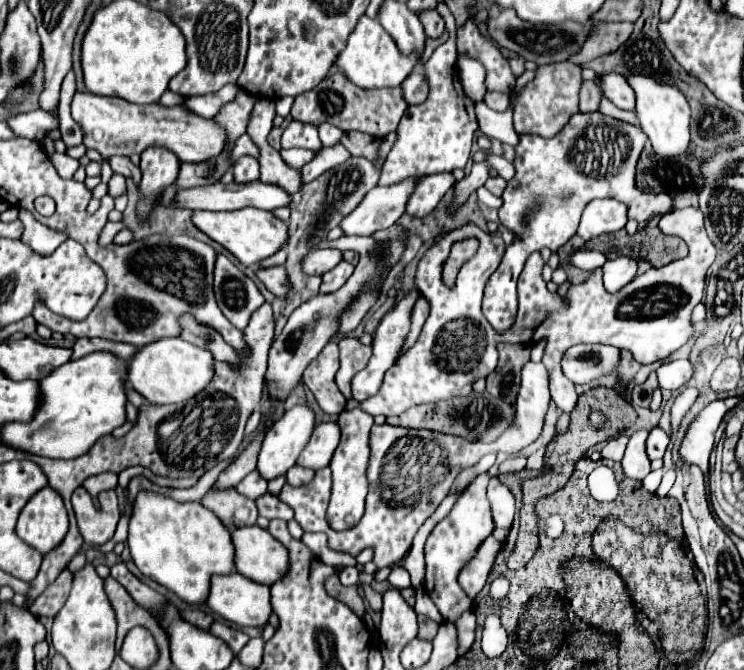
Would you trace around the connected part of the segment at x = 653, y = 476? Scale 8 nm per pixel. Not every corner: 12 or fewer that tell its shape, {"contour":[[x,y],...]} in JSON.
{"contour":[[653,470],[643,480],[645,486],[651,494],[655,494],[663,470]]}

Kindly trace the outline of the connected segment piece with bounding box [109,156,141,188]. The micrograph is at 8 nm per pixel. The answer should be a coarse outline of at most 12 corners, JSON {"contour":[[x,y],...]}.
{"contour":[[127,156],[109,158],[113,172],[133,178],[139,188],[141,168]]}

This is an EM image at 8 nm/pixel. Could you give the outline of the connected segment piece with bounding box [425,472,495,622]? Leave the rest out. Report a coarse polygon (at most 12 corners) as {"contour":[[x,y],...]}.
{"contour":[[479,474],[425,544],[427,594],[447,622],[471,608],[457,576],[495,528]]}

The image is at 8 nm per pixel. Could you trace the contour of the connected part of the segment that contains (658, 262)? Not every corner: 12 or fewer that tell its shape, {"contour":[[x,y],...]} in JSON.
{"contour":[[659,216],[629,236],[625,230],[601,234],[587,248],[609,258],[619,254],[653,268],[685,256],[687,244],[657,226]]}

